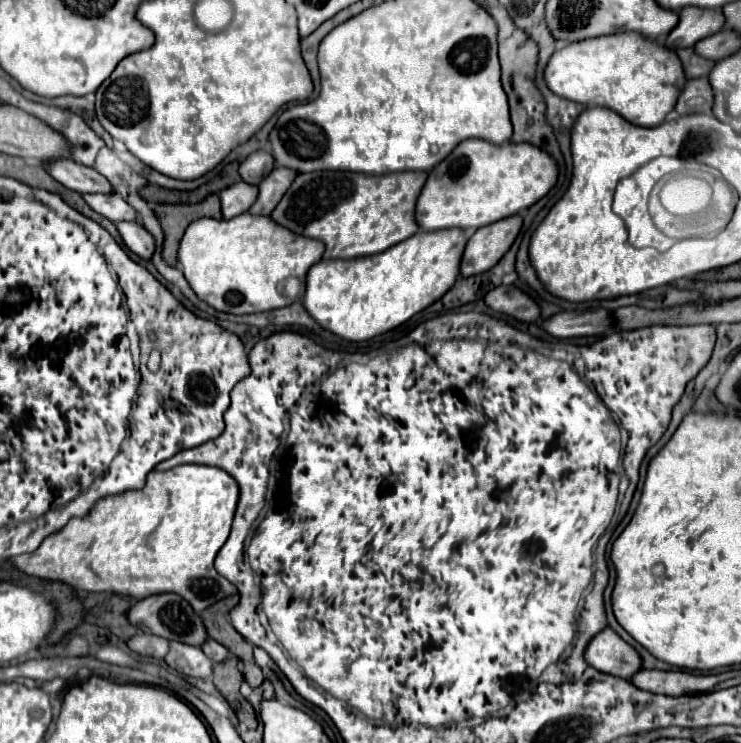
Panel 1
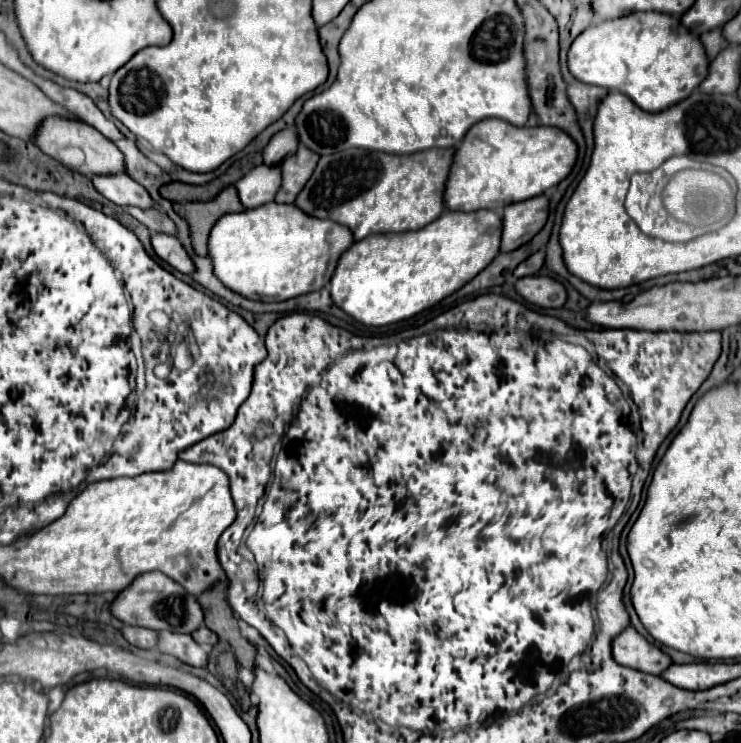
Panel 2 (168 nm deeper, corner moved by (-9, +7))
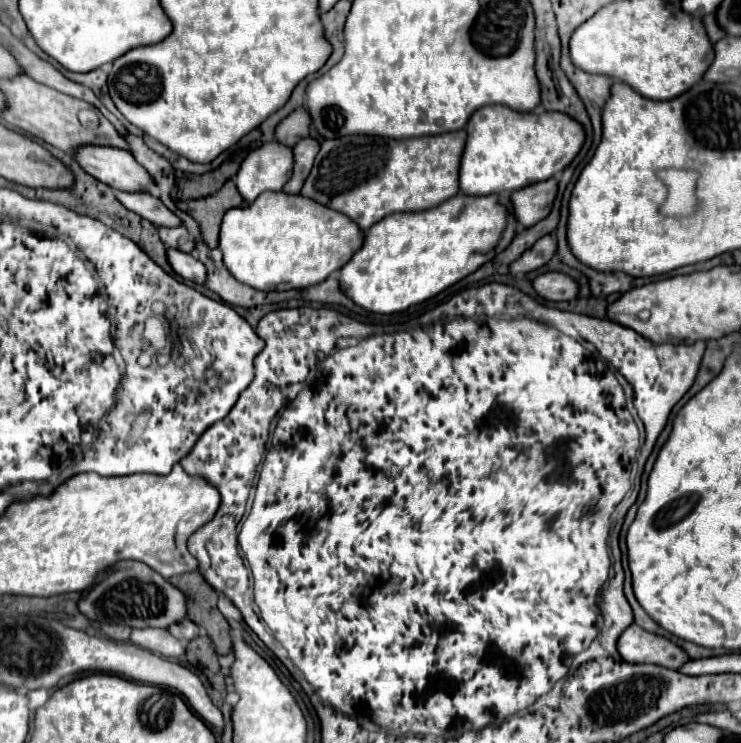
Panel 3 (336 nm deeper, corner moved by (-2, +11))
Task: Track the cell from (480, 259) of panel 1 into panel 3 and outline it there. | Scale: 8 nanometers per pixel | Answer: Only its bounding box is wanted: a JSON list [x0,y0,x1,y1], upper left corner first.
[511,177,557,227]

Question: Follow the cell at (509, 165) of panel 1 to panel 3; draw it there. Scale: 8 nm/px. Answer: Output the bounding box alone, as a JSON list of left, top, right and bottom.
[459,105,585,195]

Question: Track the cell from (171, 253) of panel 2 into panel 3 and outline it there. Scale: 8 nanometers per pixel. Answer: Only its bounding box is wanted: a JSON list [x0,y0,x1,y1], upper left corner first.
[167,249,207,285]

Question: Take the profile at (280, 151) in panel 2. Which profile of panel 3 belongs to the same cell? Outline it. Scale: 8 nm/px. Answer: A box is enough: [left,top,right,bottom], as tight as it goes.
[275,107,311,147]

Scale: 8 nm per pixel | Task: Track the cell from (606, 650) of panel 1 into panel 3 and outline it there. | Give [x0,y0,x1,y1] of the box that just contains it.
[617,623,689,669]

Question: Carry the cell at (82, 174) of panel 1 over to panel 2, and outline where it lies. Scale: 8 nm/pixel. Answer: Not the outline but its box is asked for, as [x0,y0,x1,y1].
[90,173,154,207]

